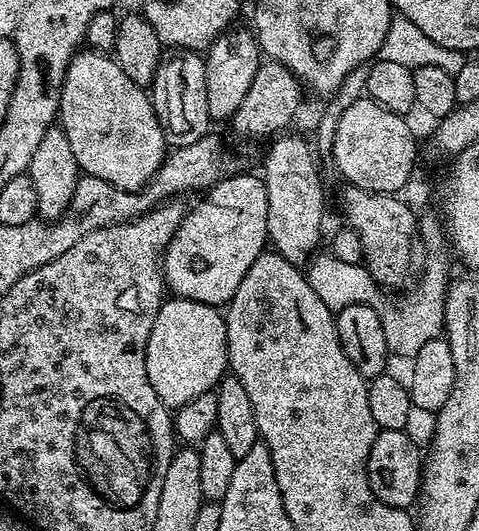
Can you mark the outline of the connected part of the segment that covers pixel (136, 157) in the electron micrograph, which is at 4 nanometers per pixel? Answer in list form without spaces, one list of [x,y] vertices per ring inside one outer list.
[[[81,50],[67,66],[61,87],[59,127],[71,142],[78,169],[132,192],[142,188],[167,155],[165,130],[153,108],[150,93],[123,74],[112,55]]]

